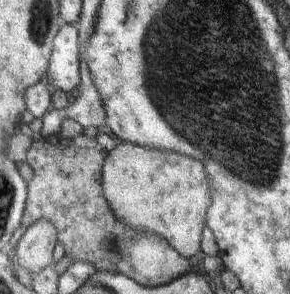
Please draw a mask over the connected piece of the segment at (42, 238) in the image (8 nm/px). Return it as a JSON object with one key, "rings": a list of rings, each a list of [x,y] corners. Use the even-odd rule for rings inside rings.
{"rings":[[[40,220],[27,228],[21,238],[16,246],[16,257],[19,264],[31,275],[55,264],[54,248],[59,240],[54,224]]]}

